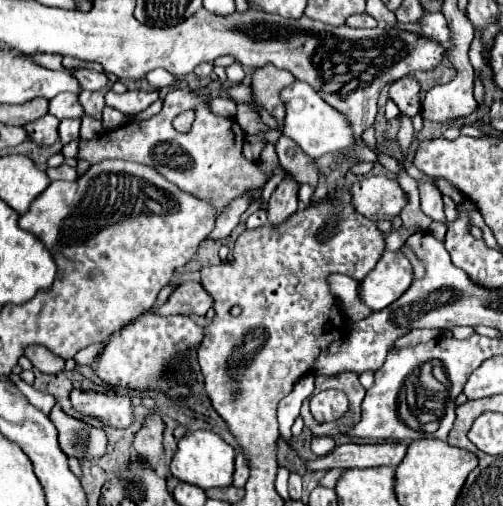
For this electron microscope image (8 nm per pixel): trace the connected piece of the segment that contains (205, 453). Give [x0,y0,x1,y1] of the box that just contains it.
[171,431,235,489]

